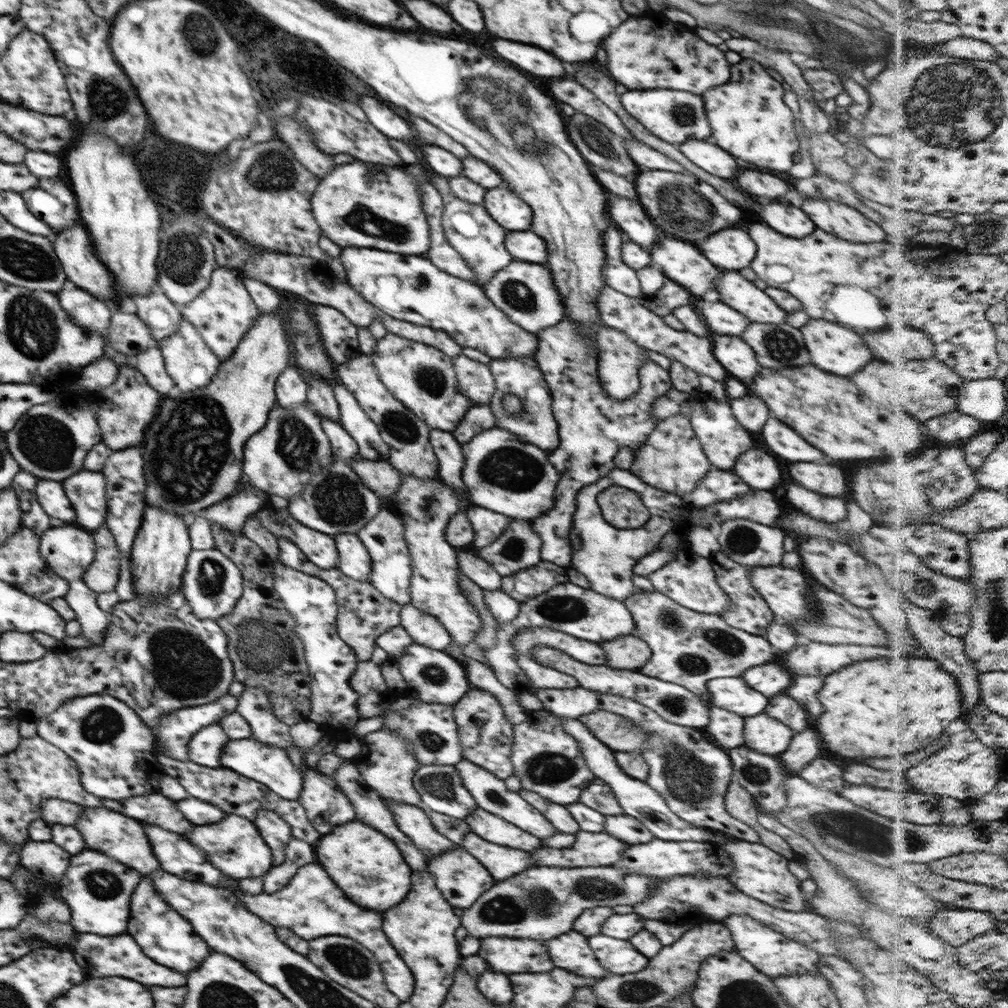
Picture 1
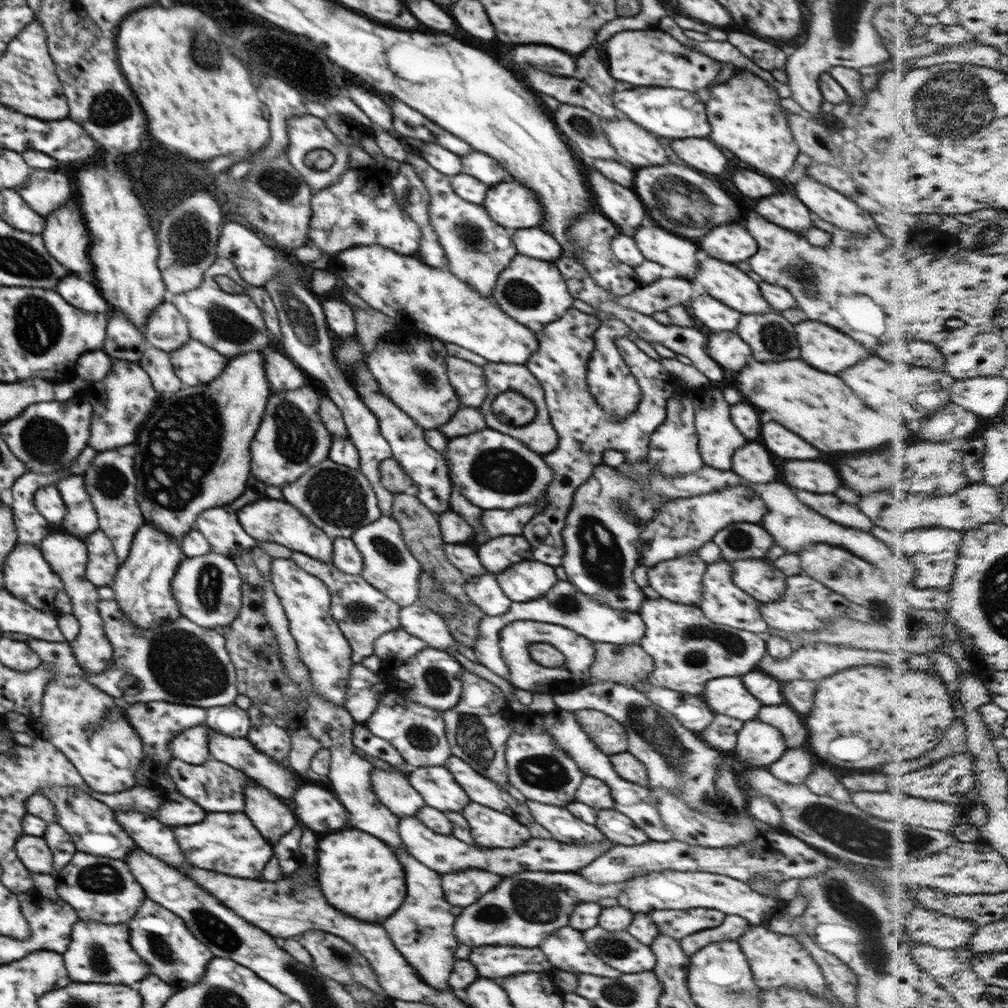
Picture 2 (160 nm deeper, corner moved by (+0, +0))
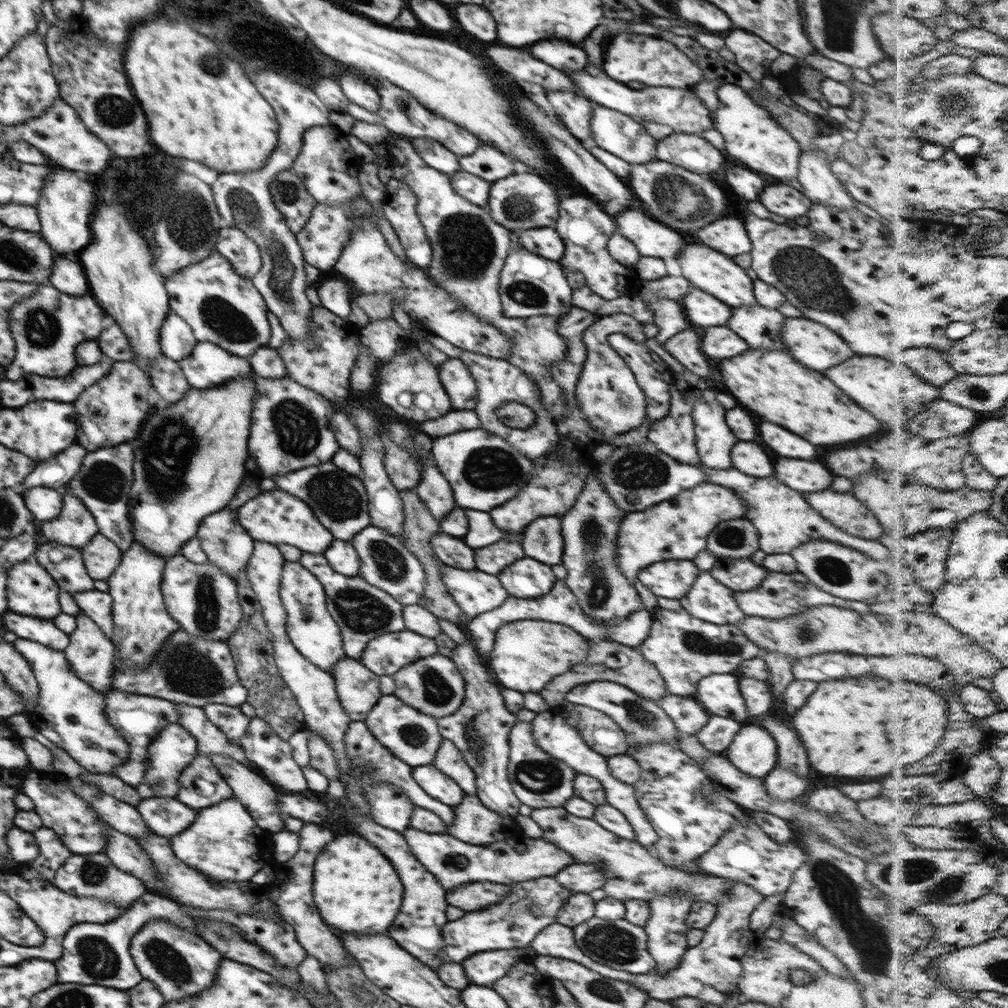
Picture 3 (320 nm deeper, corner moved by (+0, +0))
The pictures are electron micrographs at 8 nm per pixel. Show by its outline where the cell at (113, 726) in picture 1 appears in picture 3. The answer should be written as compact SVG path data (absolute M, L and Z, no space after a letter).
M17 637L11 642L30 663L39 686L38 706L33 718L43 729L43 735L62 747L88 773L114 775L115 766L128 758L130 747L108 721L104 712L105 693L94 690L76 676L62 650L44 646L33 640Z

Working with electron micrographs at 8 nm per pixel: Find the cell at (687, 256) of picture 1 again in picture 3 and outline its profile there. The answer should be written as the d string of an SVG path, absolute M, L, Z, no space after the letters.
M623 210L615 217L617 233L631 240L641 256L677 258L684 248L684 238L640 210Z

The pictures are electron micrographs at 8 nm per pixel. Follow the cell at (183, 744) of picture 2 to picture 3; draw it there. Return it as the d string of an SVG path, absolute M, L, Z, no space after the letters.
M167 724L159 735L147 746L147 763L148 767L143 776L143 781L135 786L136 792L144 799L148 798L176 798L179 793L179 782L177 778L180 776L182 769L191 763L191 760L198 754L197 740L180 724Z

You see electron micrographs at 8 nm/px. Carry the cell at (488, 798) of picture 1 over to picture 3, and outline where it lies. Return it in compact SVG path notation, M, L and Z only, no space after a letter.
M443 739L440 743L433 758L433 765L457 782L466 795L477 793L475 772L468 766L463 754L451 740Z

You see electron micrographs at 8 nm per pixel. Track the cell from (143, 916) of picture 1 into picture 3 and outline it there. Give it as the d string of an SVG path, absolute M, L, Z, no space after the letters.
M150 922L131 940L130 954L136 962L136 968L146 980L156 984L166 1002L197 996L217 979L223 956L196 932L190 934L190 931L180 930L178 926L172 926L168 922Z

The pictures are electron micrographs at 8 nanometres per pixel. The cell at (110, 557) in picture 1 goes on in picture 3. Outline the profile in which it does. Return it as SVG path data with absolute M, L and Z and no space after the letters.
M96 534L84 548L84 564L88 568L90 578L107 581L118 568L123 552L106 536Z

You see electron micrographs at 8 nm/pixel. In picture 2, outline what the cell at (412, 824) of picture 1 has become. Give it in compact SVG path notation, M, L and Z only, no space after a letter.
M416 816L400 819L398 832L400 832L402 842L406 844L406 850L428 868L440 872L441 876L442 874L464 870L464 868L482 868L482 870L499 875L501 878L512 877L512 875L517 876L525 871L576 873L610 850L610 846L615 845L608 838L602 844L592 844L592 846L576 846L562 844L562 842L556 842L556 840L530 838L528 842L524 842L524 844L520 844L516 848L508 848L508 850L501 848L481 849L480 847L470 846L470 844L464 844L458 838L454 838L453 835L437 834L424 826Z

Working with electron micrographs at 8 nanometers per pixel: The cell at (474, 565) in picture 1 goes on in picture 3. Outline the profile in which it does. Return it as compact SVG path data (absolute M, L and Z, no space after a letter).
M436 533L430 541L434 554L448 566L460 570L476 569L474 550L466 546L460 538Z

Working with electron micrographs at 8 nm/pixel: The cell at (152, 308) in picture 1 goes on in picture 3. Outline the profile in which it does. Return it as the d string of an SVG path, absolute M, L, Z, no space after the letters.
M170 310L167 319L162 324L162 328L160 328L160 350L162 350L162 355L176 363L180 363L180 360L192 353L196 344L197 340L190 326L181 316Z

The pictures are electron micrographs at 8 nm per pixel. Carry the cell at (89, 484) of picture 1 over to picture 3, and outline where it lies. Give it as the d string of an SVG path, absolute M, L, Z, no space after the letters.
M70 492L64 494L62 514L52 522L38 522L38 528L40 543L58 542L74 548L82 548L92 540L94 534L98 534L95 518Z

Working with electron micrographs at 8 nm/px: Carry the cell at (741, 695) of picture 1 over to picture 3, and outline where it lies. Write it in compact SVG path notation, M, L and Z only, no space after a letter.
M711 674L702 678L697 686L694 696L710 714L726 716L736 722L744 722L748 718L736 676Z

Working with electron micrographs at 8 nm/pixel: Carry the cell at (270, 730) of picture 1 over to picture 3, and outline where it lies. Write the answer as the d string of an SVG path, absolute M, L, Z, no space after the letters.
M258 715L251 718L244 736L240 738L238 743L256 771L272 785L290 790L292 793L302 793L308 790L302 768L292 759L290 743L280 738L273 728L264 722L264 719Z

